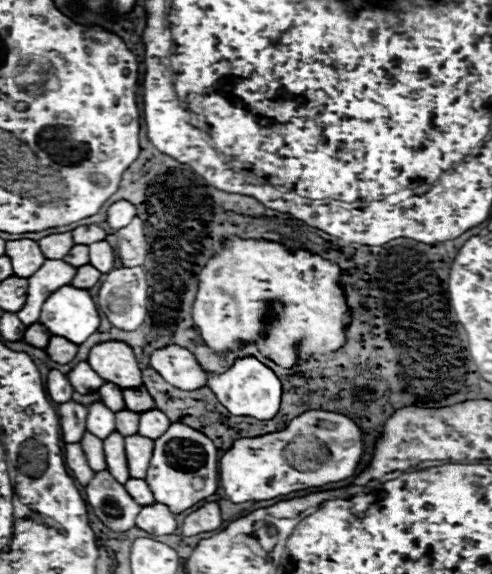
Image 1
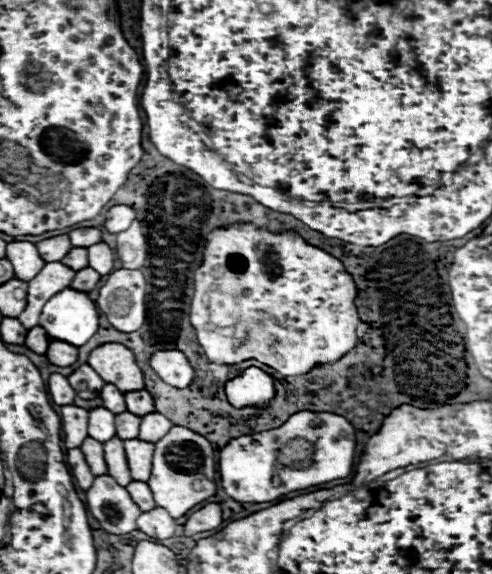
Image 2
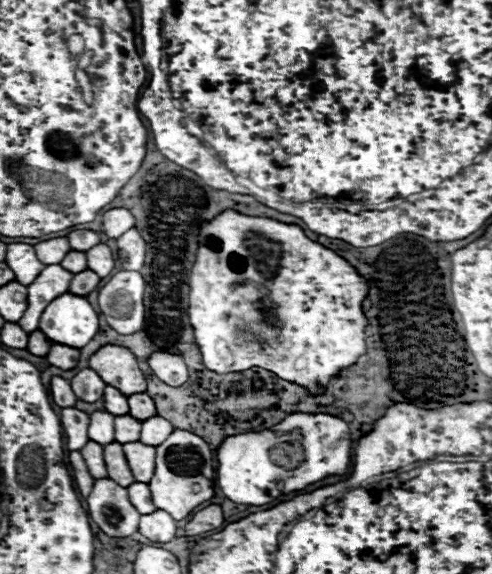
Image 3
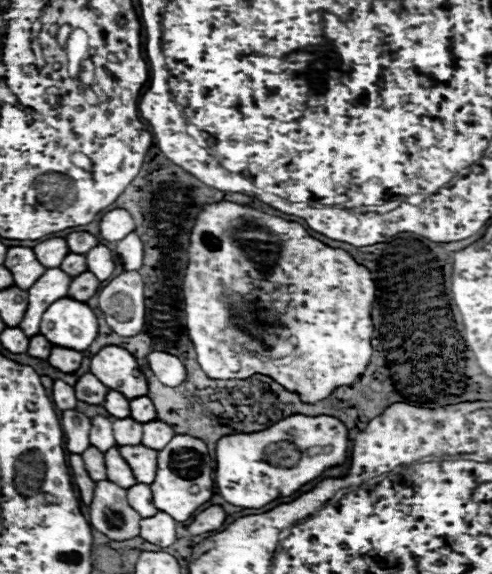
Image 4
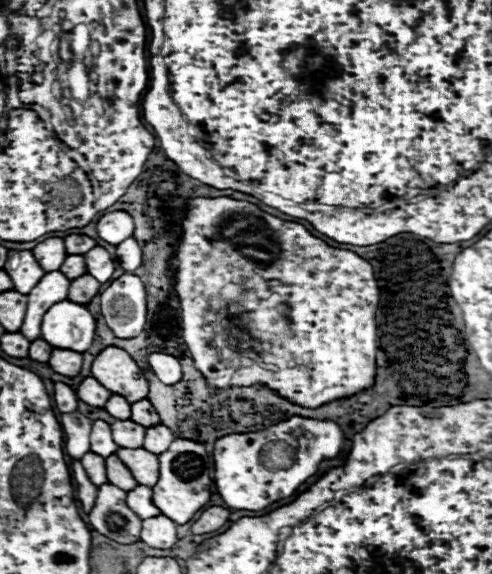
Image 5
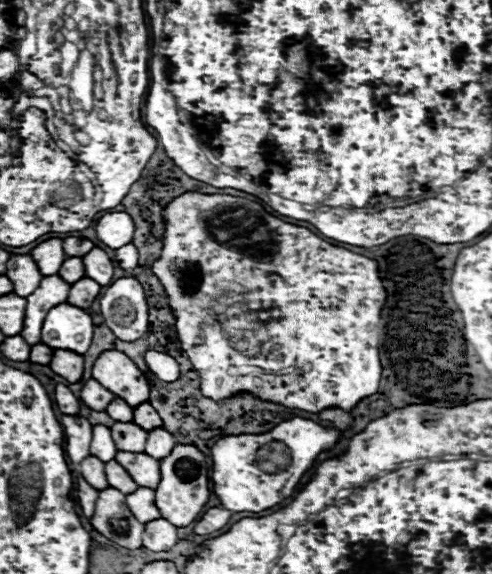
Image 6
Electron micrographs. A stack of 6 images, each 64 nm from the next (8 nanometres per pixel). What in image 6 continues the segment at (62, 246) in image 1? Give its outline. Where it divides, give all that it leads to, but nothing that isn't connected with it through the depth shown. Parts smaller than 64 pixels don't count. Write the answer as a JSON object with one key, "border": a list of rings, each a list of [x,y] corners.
{"border":[[[50,238],[50,240],[42,242],[42,244],[38,244],[30,254],[32,254],[34,262],[38,264],[38,268],[40,268],[40,272],[44,276],[58,274],[62,262],[66,260],[66,252],[62,248],[60,238]]]}

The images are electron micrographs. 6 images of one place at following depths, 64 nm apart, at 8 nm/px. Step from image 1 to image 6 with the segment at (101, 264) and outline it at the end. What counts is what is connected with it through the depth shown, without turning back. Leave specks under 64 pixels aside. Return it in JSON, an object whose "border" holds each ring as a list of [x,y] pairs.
{"border":[[[102,248],[90,250],[90,254],[86,254],[82,260],[84,260],[84,274],[88,278],[94,278],[94,282],[104,286],[104,284],[108,284],[112,280],[114,264],[112,264],[112,260],[108,258],[108,254]]]}

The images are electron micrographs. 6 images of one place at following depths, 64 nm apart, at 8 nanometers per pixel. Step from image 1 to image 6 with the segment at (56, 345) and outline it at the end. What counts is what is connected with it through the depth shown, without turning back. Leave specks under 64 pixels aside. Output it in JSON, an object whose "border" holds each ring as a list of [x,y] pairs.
{"border":[[[54,350],[52,360],[50,360],[50,368],[66,378],[68,382],[76,382],[82,376],[84,370],[84,358],[80,354],[74,354],[70,350]]]}

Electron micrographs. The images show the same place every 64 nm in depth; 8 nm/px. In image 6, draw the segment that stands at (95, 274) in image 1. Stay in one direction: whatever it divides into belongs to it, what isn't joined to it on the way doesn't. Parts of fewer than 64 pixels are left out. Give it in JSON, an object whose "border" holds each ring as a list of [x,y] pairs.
{"border":[[[80,278],[78,282],[74,282],[70,286],[70,294],[68,294],[68,302],[80,308],[90,308],[90,304],[94,302],[94,298],[100,294],[100,284],[94,282],[92,278]]]}

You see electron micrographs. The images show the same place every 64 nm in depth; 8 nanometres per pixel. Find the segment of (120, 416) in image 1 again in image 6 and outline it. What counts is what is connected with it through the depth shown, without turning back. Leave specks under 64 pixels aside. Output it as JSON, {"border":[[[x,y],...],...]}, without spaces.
{"border":[[[116,422],[114,426],[110,426],[110,432],[112,432],[112,440],[118,450],[144,452],[144,446],[146,446],[144,442],[148,434],[134,422]]]}

